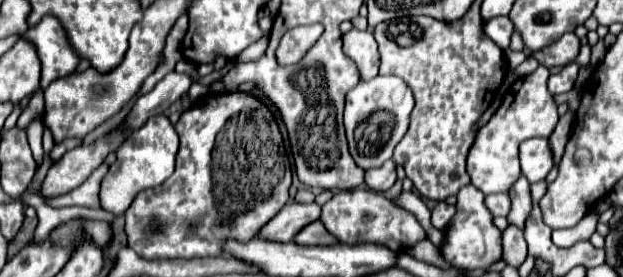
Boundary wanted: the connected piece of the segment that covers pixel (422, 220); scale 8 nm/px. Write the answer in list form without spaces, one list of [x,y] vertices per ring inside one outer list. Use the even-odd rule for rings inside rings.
[[[401,194],[401,202],[399,202],[399,206],[401,208],[405,208],[405,210],[409,210],[411,214],[415,214],[415,218],[419,218],[419,224],[423,226],[423,230],[427,232],[427,234],[431,234],[435,228],[431,226],[431,222],[429,222],[429,208],[425,206],[425,202],[417,196],[417,194]]]

